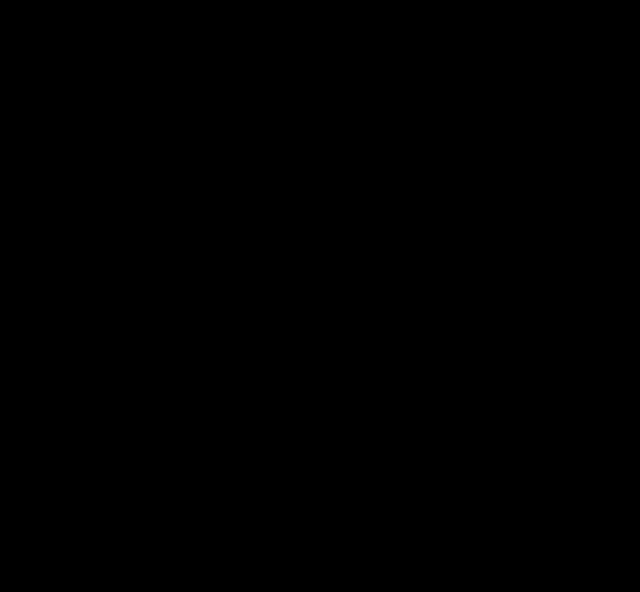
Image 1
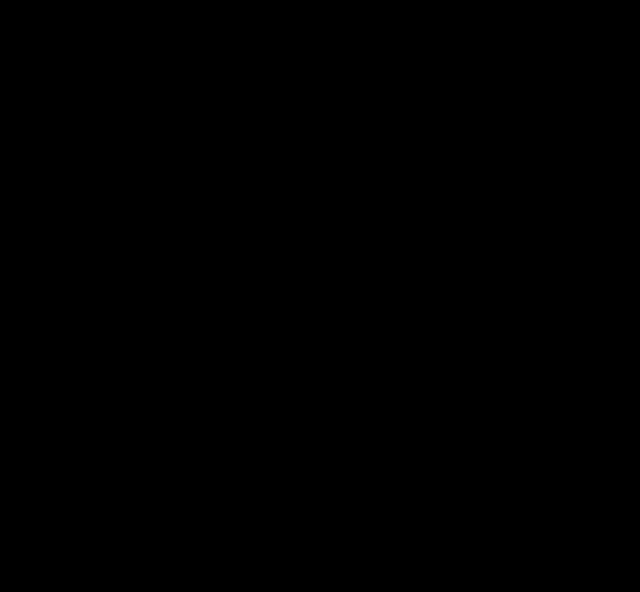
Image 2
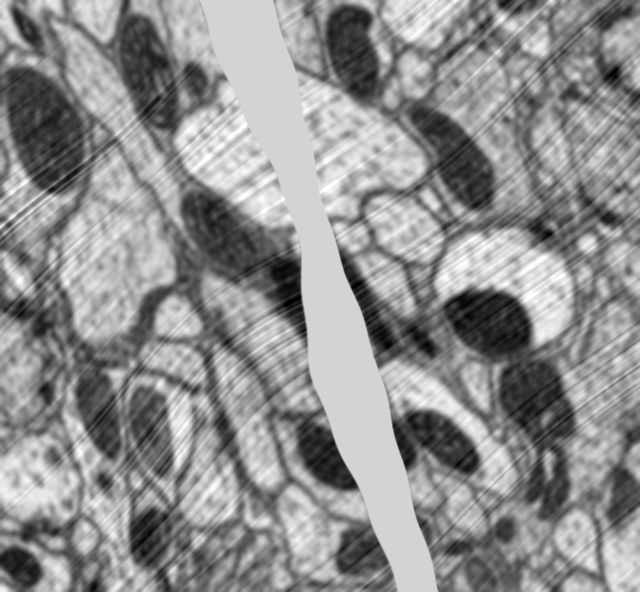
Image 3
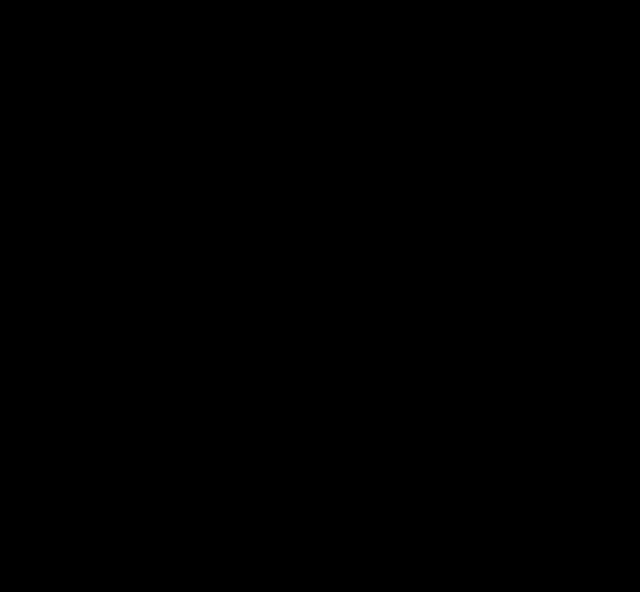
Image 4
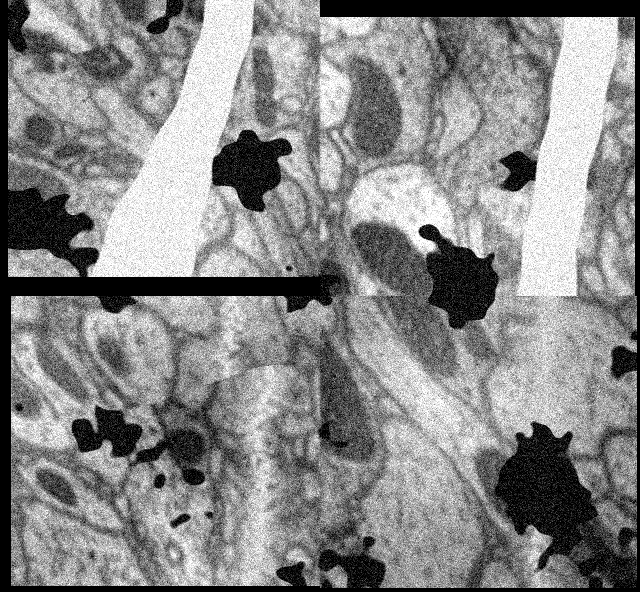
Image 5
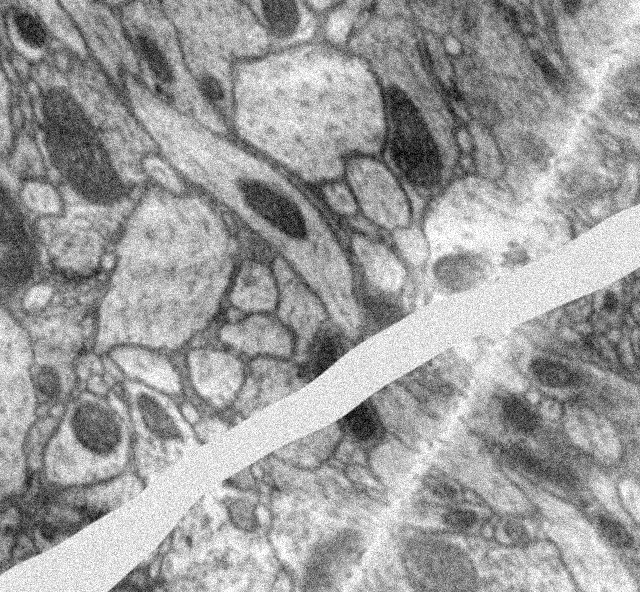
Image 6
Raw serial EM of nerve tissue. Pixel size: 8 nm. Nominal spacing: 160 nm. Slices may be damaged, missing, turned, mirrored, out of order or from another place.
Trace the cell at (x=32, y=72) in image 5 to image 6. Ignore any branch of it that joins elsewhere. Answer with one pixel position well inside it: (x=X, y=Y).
(x=470, y=462)

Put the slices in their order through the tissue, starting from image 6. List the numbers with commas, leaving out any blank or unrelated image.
6, 5, 3

